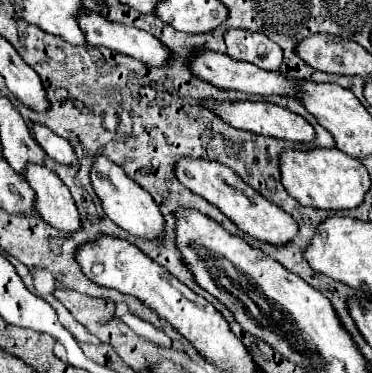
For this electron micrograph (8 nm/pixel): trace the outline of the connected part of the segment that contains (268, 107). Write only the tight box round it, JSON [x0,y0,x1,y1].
[204,100,314,142]

